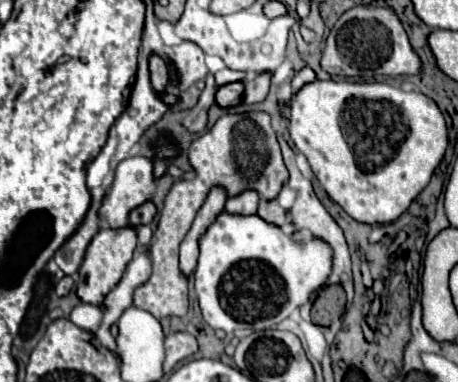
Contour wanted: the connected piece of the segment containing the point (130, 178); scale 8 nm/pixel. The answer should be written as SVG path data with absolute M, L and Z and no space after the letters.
M128 157L120 161L114 183L104 197L100 217L112 229L130 225L130 211L152 201L154 189L154 163L148 157Z

